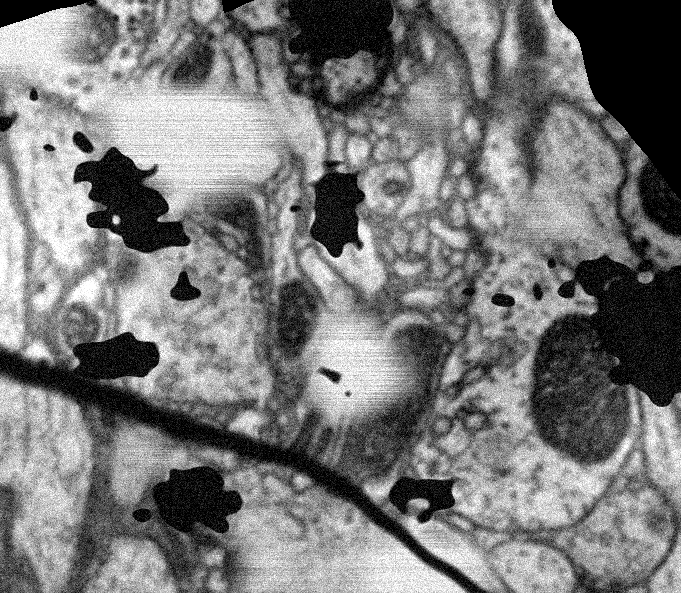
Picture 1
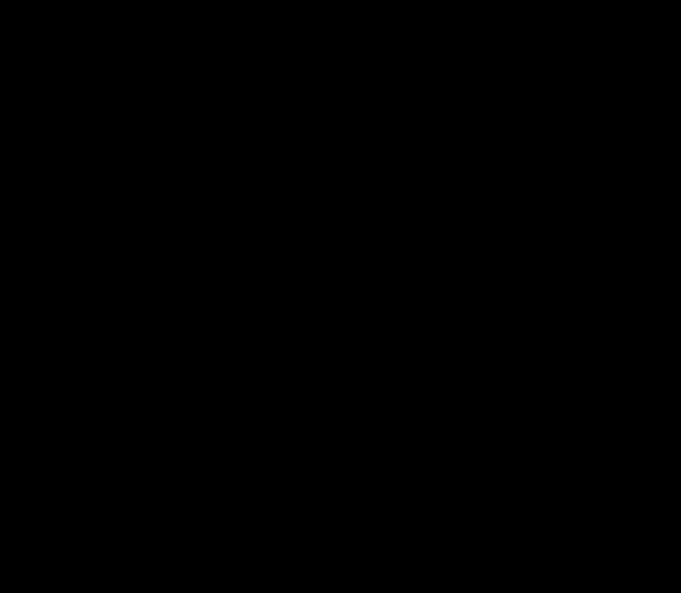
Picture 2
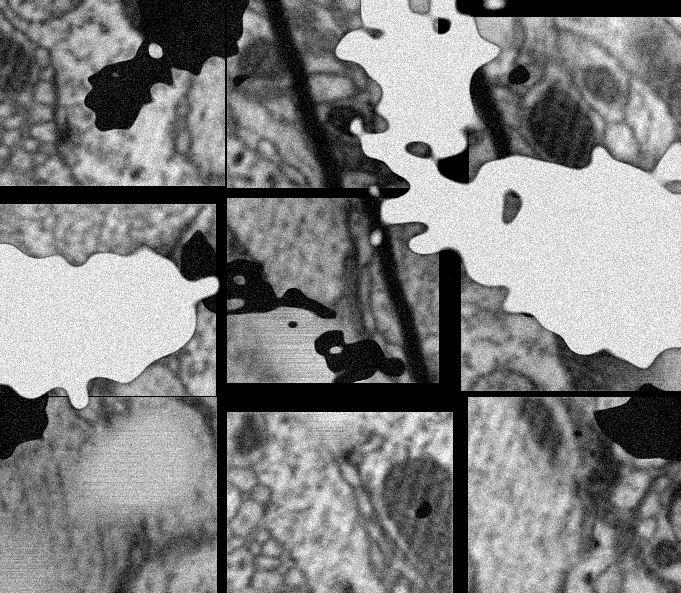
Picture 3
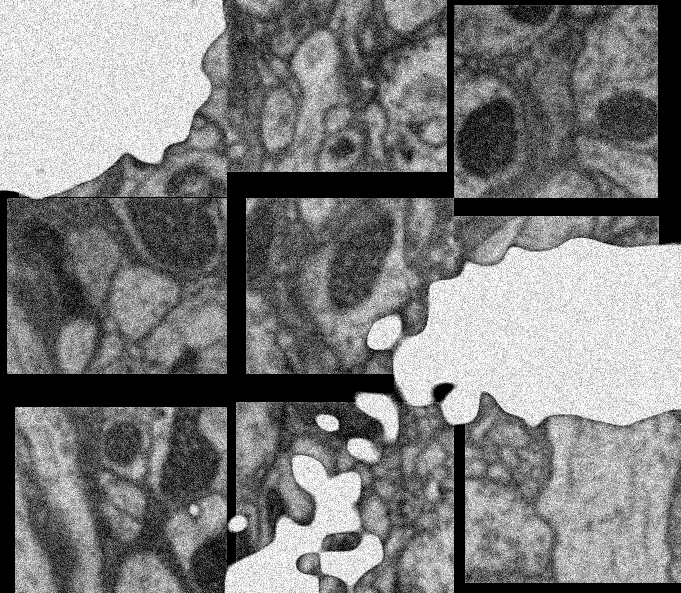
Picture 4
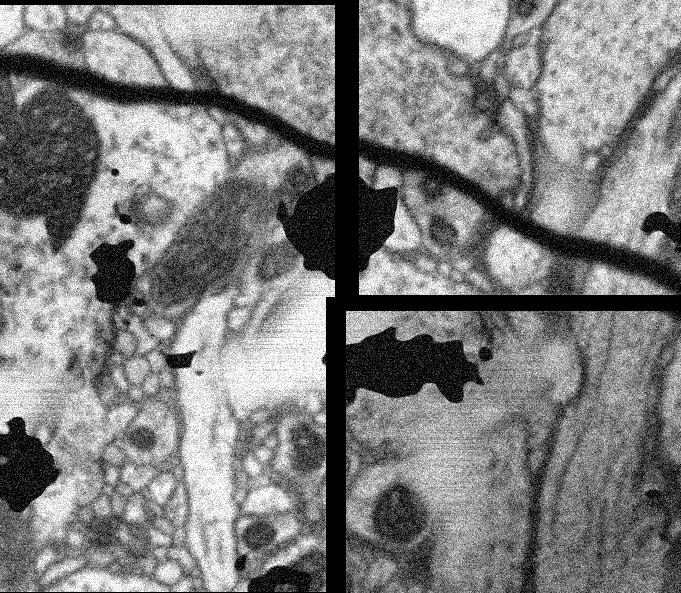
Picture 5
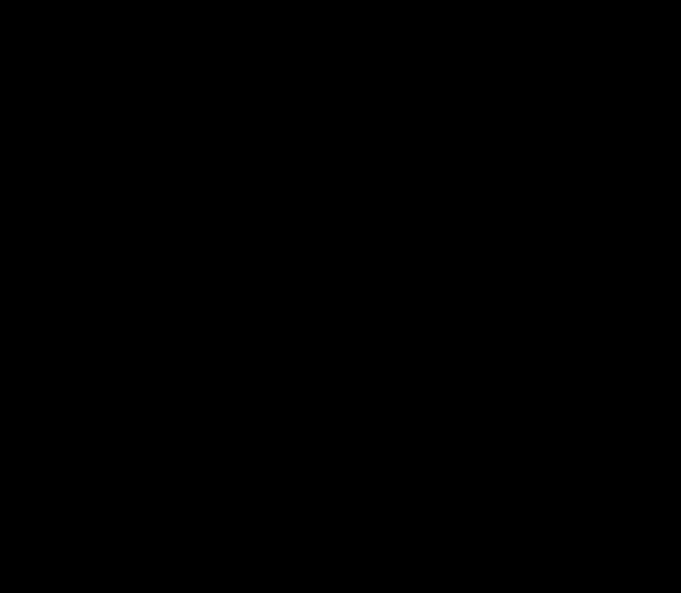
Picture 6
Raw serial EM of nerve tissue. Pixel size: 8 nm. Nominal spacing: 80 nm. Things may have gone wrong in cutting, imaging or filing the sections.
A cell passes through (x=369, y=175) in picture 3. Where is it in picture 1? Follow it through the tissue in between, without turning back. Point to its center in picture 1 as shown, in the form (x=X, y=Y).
(x=239, y=54)

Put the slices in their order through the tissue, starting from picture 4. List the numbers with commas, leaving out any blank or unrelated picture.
4, 1, 5, 3

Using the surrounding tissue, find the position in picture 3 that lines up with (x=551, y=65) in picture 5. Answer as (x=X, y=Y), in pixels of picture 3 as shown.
(x=342, y=227)

